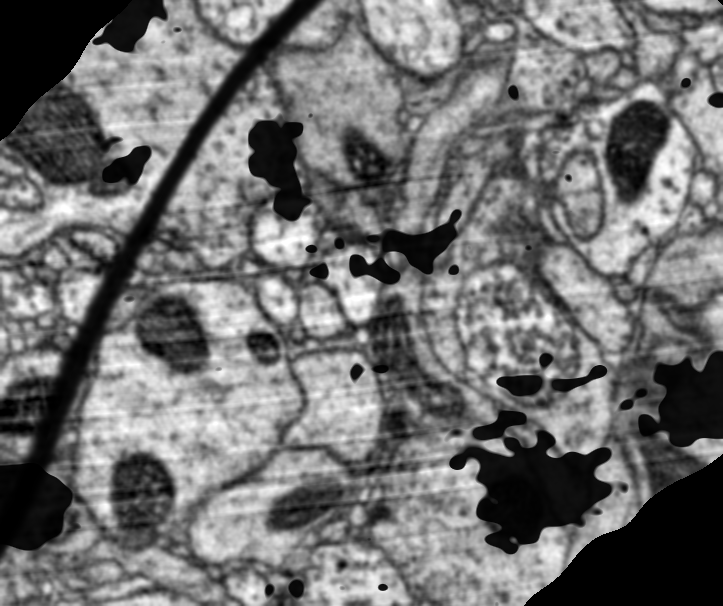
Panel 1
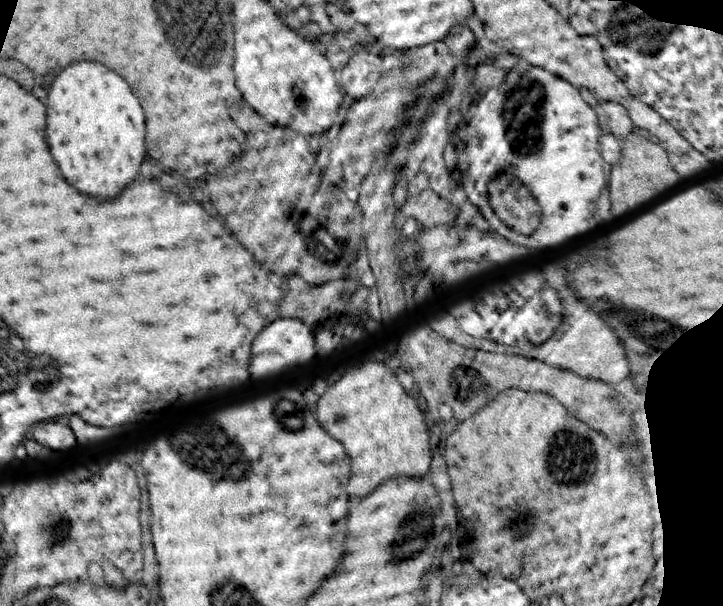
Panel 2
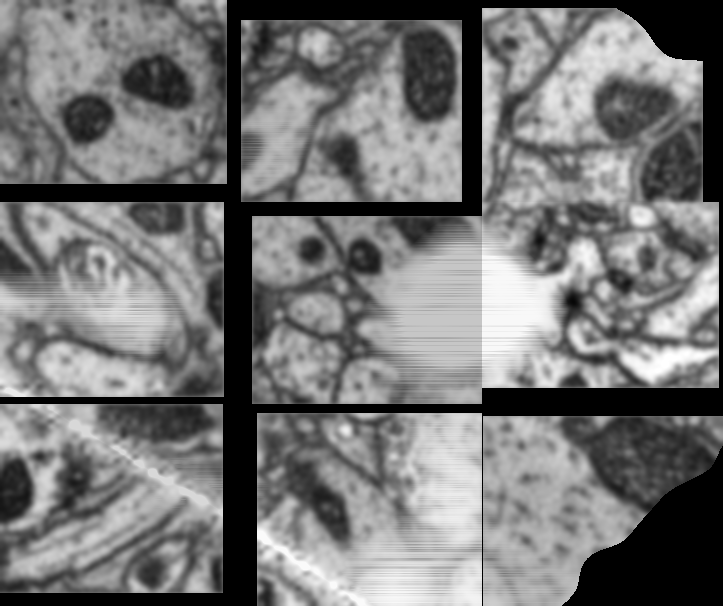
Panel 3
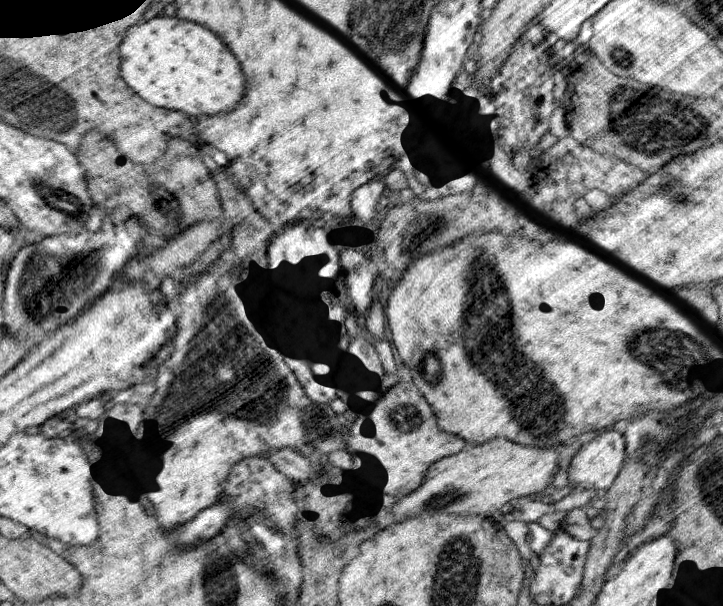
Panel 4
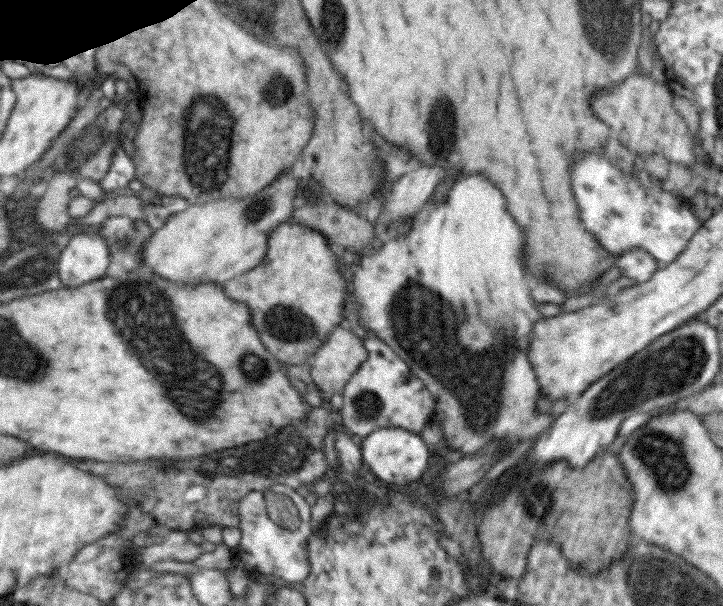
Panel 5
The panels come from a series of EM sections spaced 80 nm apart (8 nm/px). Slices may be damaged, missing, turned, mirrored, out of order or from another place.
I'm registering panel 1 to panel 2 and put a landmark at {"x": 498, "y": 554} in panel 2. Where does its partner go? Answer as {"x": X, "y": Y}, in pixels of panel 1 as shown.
{"x": 396, "y": 548}

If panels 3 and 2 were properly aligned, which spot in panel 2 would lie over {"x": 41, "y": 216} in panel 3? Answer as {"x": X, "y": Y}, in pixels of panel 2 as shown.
{"x": 580, "y": 359}

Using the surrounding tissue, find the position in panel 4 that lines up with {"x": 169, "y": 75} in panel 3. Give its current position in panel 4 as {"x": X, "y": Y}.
{"x": 462, "y": 574}

